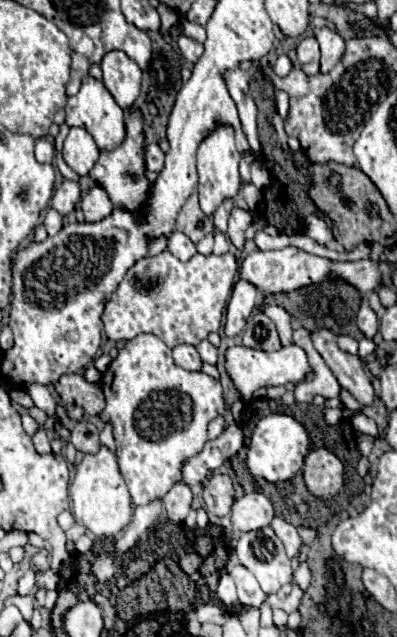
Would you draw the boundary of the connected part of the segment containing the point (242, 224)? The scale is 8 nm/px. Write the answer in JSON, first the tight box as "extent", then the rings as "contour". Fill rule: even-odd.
{"extent":[228,208,252,250],"contour":[[[234,208],[234,210],[232,210],[232,216],[230,216],[230,220],[228,220],[228,236],[230,236],[232,244],[234,244],[238,250],[244,248],[244,232],[246,232],[246,228],[250,226],[250,222],[252,222],[250,212],[240,210],[240,208]]]}

